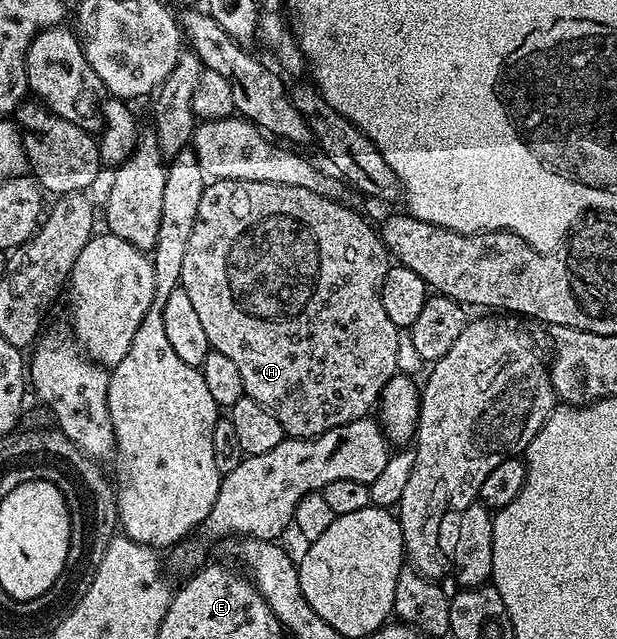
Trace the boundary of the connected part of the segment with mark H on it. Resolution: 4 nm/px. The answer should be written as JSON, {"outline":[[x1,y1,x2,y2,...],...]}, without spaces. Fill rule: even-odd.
{"outline":[[211,180,204,195,200,195,200,212,196,214,196,227,192,227,192,235,188,238,180,287,188,291,188,299,192,299,194,310,208,334,211,350,236,363,240,379,244,379,246,396,280,419,280,427,284,427,287,438,301,439,318,437,324,431,332,431,332,427,367,416,370,408,379,404,386,384,398,373,396,343,400,330,392,319,388,319,382,298,384,275,388,275,391,264,392,258,384,247,379,230,375,226,373,229,360,214,353,213,342,201,316,195,316,191,304,191,304,187,288,187,280,183]]}

